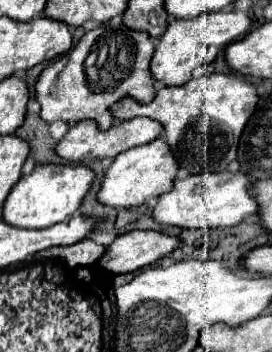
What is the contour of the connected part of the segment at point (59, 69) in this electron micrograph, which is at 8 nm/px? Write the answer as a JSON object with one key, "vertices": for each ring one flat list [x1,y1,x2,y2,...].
{"vertices":[[100,25,88,33,84,33,80,37,80,41,68,51,64,53,58,61,50,63,38,77,36,81,36,101,40,105,40,117,46,123,52,121,66,121,68,125,74,125,78,121,96,121,98,129,104,131,106,127,112,125,112,115,108,115,108,107,124,97,132,97,138,103,148,103,152,101,152,95,156,95,154,91,154,83,148,75,148,59,152,57,152,47,154,41,148,39,148,35,138,33,138,31,128,31,126,27,120,29,112,29,110,25]]}

